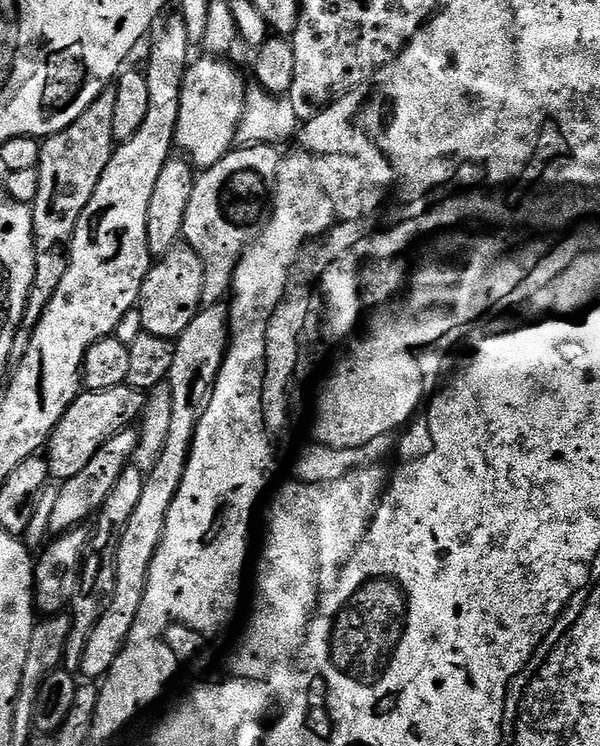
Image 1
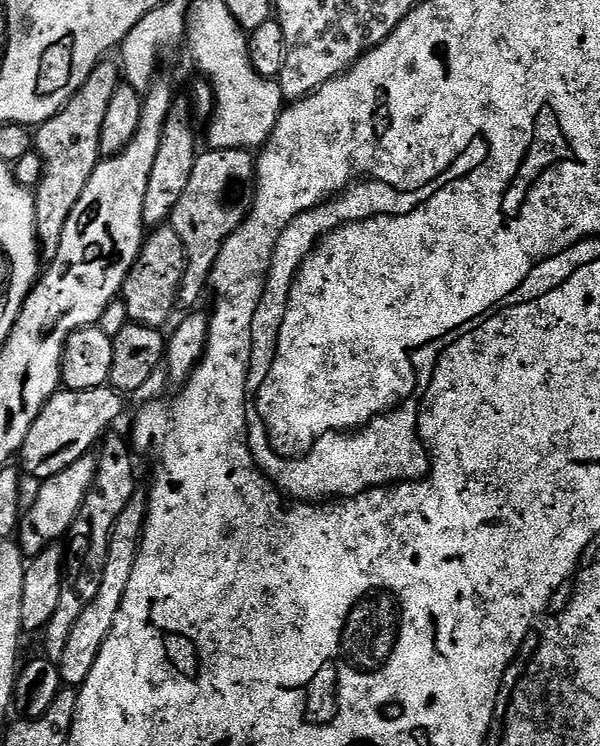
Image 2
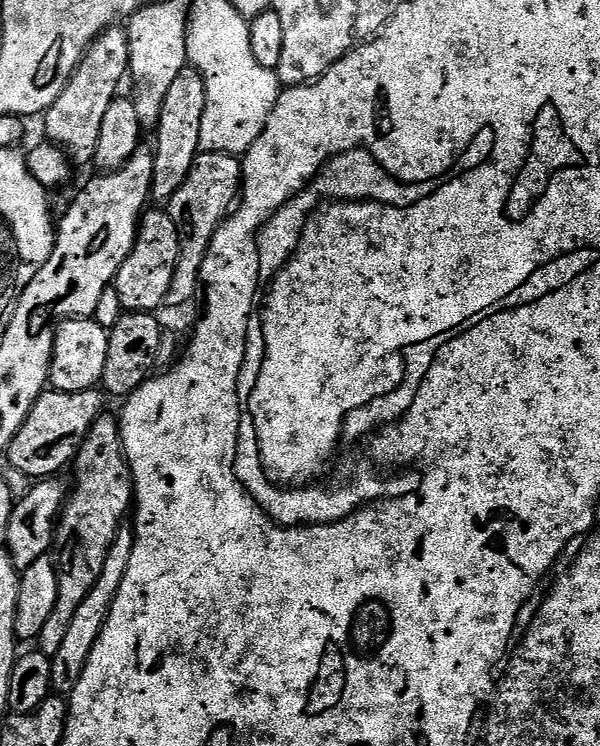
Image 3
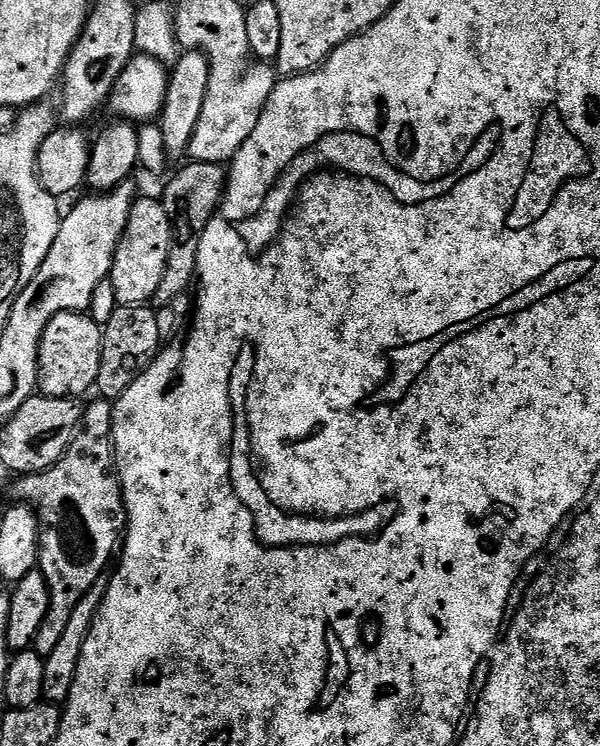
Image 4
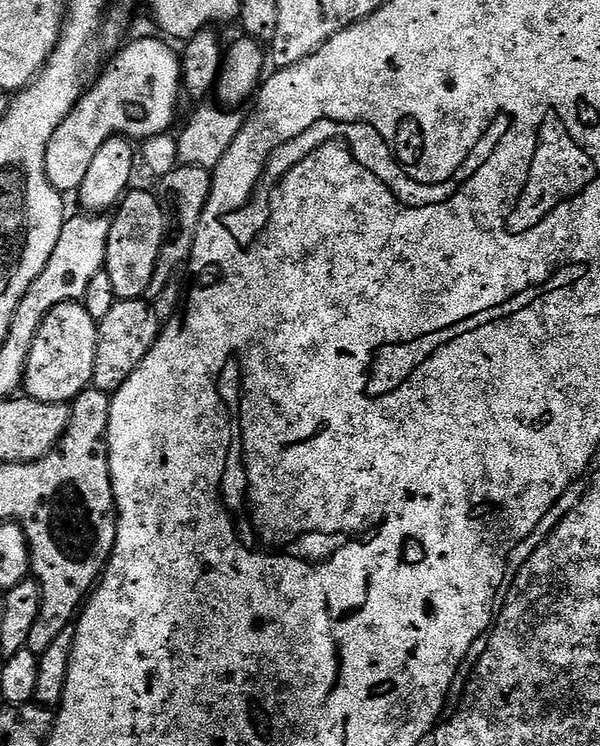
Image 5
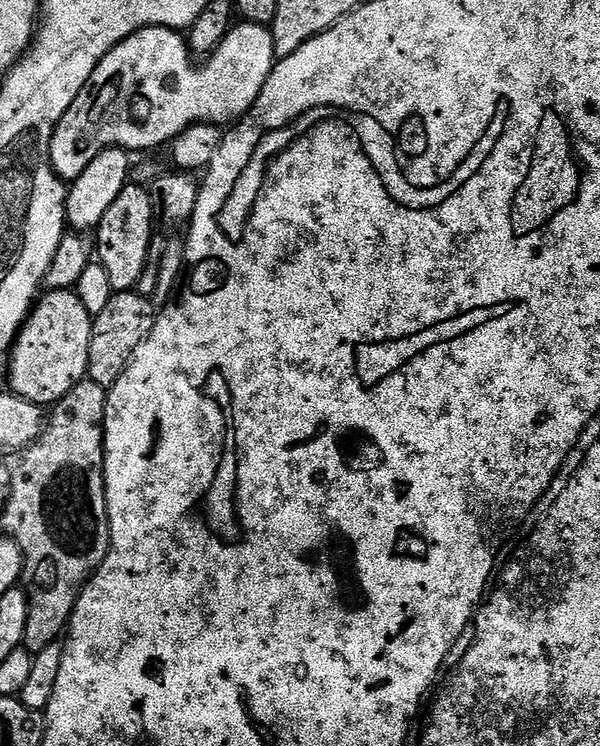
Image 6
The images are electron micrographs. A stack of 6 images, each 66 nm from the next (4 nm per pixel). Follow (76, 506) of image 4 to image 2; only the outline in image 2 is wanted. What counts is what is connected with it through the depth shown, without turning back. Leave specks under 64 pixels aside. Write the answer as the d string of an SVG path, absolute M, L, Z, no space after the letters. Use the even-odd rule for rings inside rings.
M105 435L99 445L96 483L74 518L72 531L66 540L66 567L62 594L58 598L58 610L54 610L54 618L50 618L47 628L42 632L43 655L53 662L59 662L62 658L66 651L66 642L70 642L70 634L74 631L74 624L84 613L88 601L98 594L98 586L102 586L102 570L106 566L112 528L118 522L122 510L137 495L136 468L132 465L133 449L125 437L124 441L122 437L112 435Z

